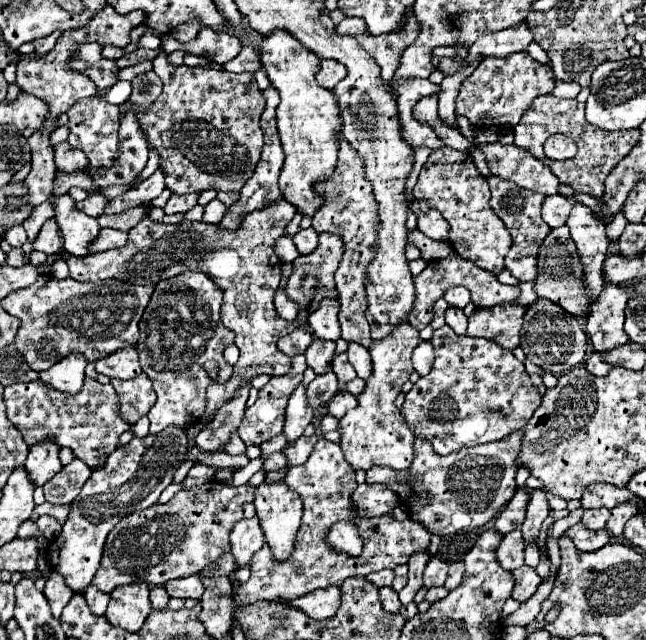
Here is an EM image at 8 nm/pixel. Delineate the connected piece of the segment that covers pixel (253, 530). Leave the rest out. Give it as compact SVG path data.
M241 519L235 523L231 531L231 553L235 555L235 565L247 567L251 563L251 557L263 547L263 531L259 527L259 519Z

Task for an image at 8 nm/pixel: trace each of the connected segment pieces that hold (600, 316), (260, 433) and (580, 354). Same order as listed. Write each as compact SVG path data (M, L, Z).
M605 281L603 291L597 301L591 305L585 323L585 331L595 347L595 351L609 351L617 345L629 341L627 333L623 331L623 311L629 301L629 293L623 285Z
M293 357L291 359L291 371L283 377L271 377L271 381L259 391L259 399L255 401L255 405L251 405L245 411L245 419L239 425L239 437L247 443L247 445L261 445L265 441L269 441L271 437L279 435L283 431L283 423L285 423L285 407L287 407L287 399L291 397L291 391L295 391L295 387L303 381L303 371L307 369L305 357Z
M537 299L525 311L521 347L527 355L527 359L531 359L543 371L561 375L563 371L569 371L571 367L583 363L589 343L587 343L587 333L581 329L579 319L575 319L573 315L569 317L557 303L551 303L547 299Z

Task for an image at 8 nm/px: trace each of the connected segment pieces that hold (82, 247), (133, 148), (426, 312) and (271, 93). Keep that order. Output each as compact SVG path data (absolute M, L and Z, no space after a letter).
M71 195L53 197L55 221L61 227L65 239L65 251L77 257L87 255L87 245L97 237L99 223L95 217L89 217L77 209L77 201Z
M133 109L121 117L119 139L119 155L111 169L95 171L87 167L87 173L93 177L93 183L97 187L129 185L137 179L137 175L141 175L147 163L147 139L143 139L143 133L139 131L139 121Z
M453 253L453 255L445 257L445 259L437 259L437 261L427 263L427 267L417 277L413 277L413 283L415 283L417 295L415 295L415 305L411 309L409 323L415 329L423 329L425 325L431 323L431 319L433 319L433 303L445 293L447 287L453 287L453 285L465 285L471 291L471 301L477 307L493 307L493 305L499 305L499 303L513 303L519 297L519 287L501 285L495 279L495 275L475 267L471 261L461 259L457 253Z
M267 87L263 91L263 97L265 97L265 111L261 115L261 129L263 129L263 135L265 135L265 145L263 145L263 153L261 153L261 161L257 163L257 169L255 169L255 175L241 187L240 198L229 211L227 215L223 217L221 221L221 227L227 227L227 229L235 229L243 215L259 209L259 207L265 207L267 205L267 199L283 199L281 191L279 191L279 185L277 185L277 179L279 179L279 171L283 167L283 149L281 149L281 141L279 141L279 133L277 133L277 125L275 125L275 109L277 109L277 103L279 103L279 95L277 95L277 89L275 87Z

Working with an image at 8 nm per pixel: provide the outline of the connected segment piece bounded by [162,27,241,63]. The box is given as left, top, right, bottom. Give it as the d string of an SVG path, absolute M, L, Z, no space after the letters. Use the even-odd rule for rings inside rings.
M203 27L189 43L179 43L171 35L167 35L162 45L166 54L181 49L191 55L209 57L215 63L231 61L241 49L241 43L235 35L229 35L227 31L213 31L211 27Z

